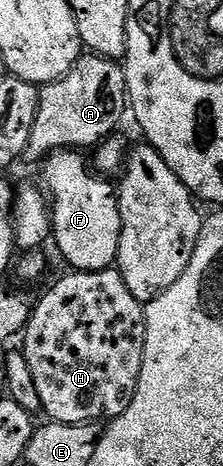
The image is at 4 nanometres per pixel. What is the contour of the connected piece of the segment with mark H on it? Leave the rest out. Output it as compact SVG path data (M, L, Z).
M115 268L94 271L93 273L69 272L69 277L64 277L41 301L35 302L32 317L22 334L22 350L30 365L30 372L34 377L35 389L38 390L38 397L41 399L41 407L48 421L57 421L67 425L77 425L87 421L107 423L112 418L122 415L126 407L134 399L134 391L138 387L138 375L142 375L142 355L146 347L146 319L144 318L144 305L134 295L130 295L130 287L126 287L126 279Z

